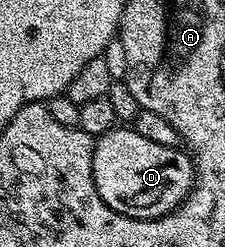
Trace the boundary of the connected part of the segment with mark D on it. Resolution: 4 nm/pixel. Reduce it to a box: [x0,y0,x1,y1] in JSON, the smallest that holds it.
[92,128,196,218]

